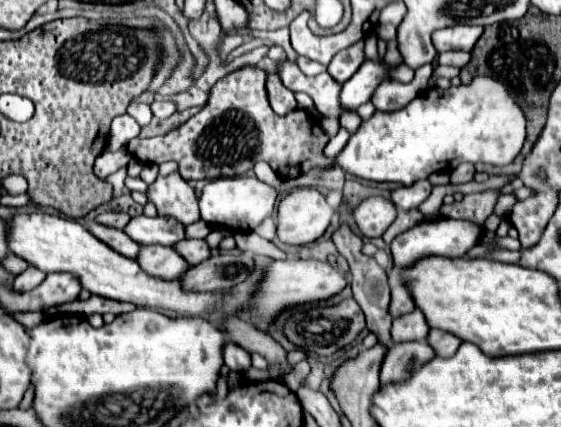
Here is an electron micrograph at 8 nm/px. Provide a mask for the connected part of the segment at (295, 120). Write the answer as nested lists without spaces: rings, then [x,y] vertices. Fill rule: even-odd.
[[[245,66],[235,72],[221,78],[211,88],[207,104],[191,116],[187,122],[177,126],[175,130],[155,136],[155,138],[133,138],[129,142],[129,152],[135,160],[143,164],[161,164],[167,160],[173,160],[179,164],[179,172],[185,180],[203,180],[203,178],[225,178],[225,176],[241,176],[253,168],[255,160],[265,160],[283,180],[293,180],[303,174],[307,174],[313,168],[333,168],[335,160],[327,158],[323,154],[329,136],[325,130],[309,116],[305,110],[293,110],[287,116],[277,116],[273,108],[269,106],[267,94],[265,94],[266,73],[256,66]]]

